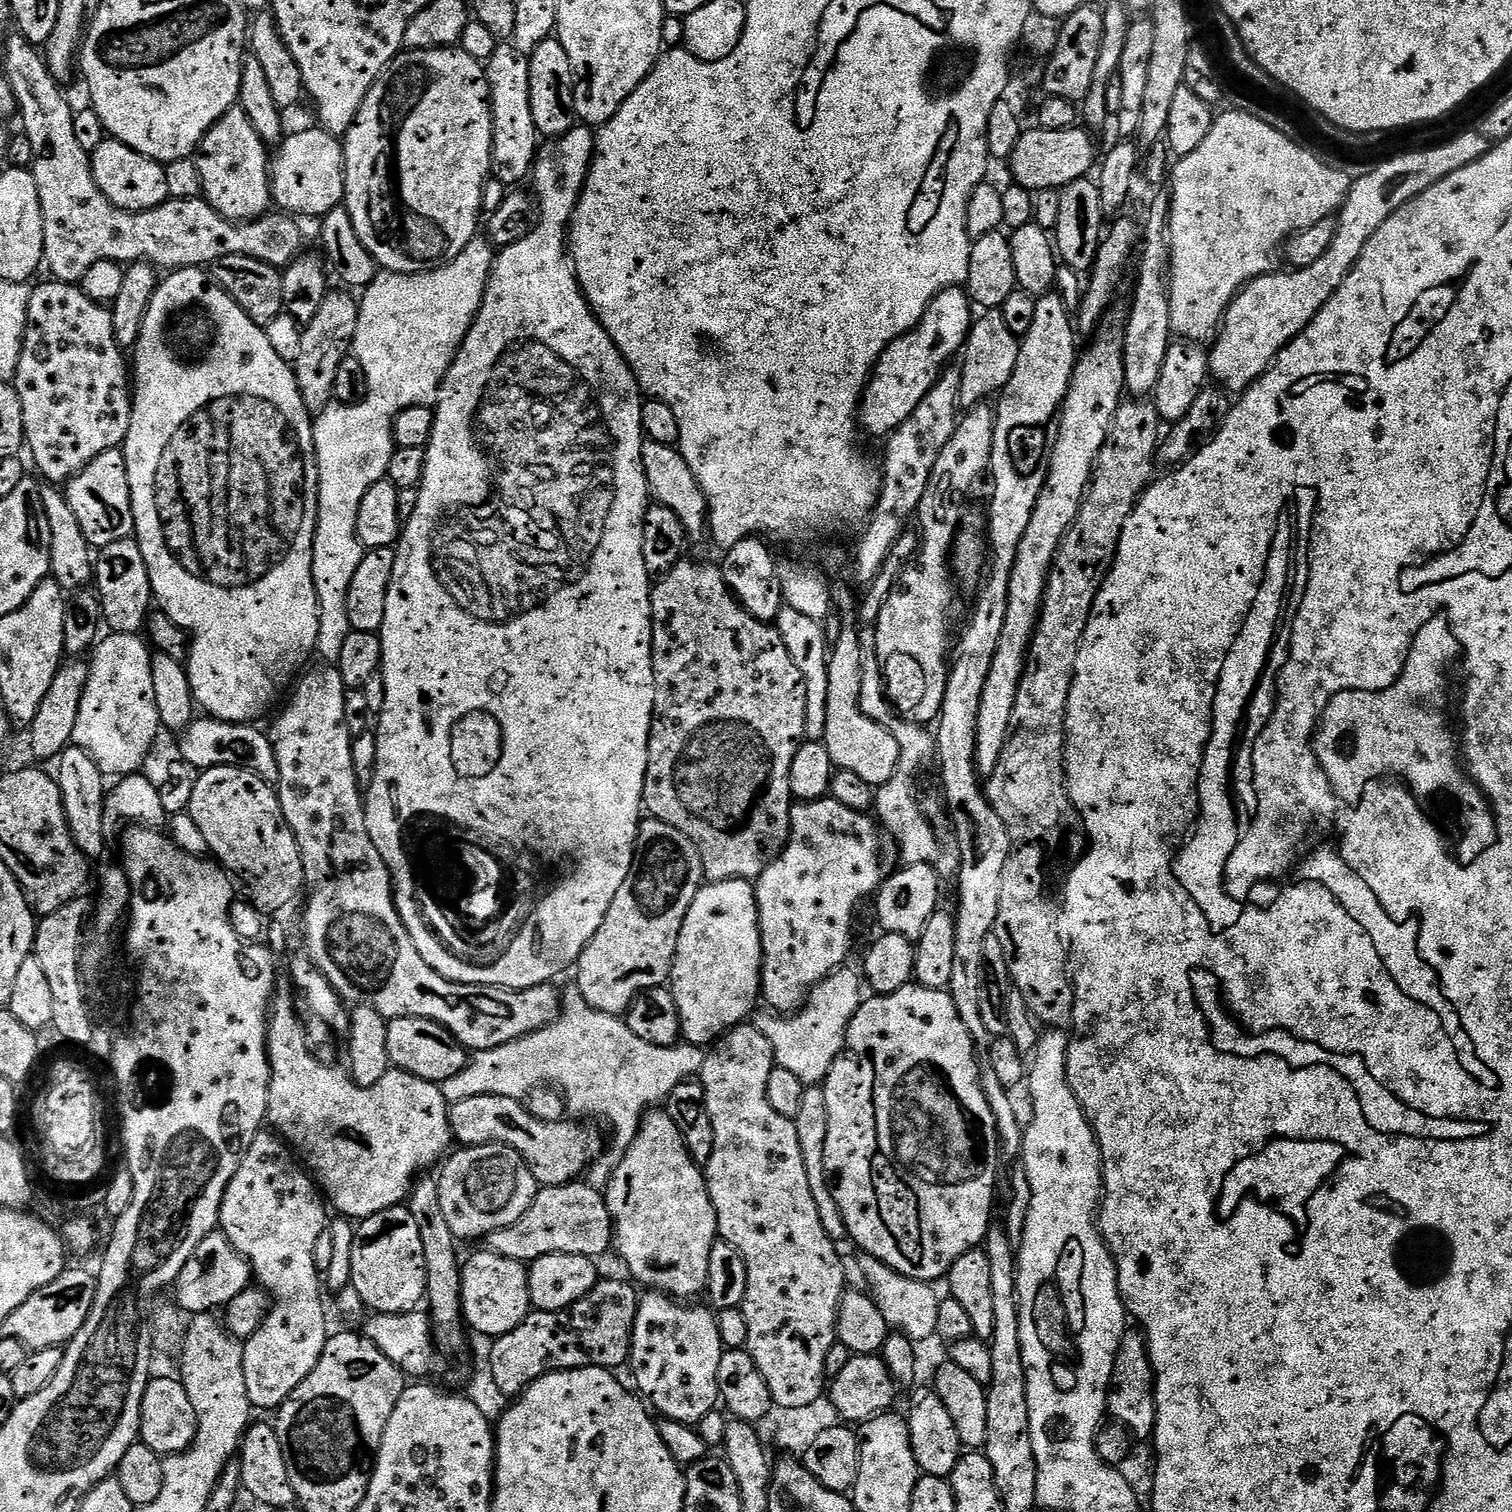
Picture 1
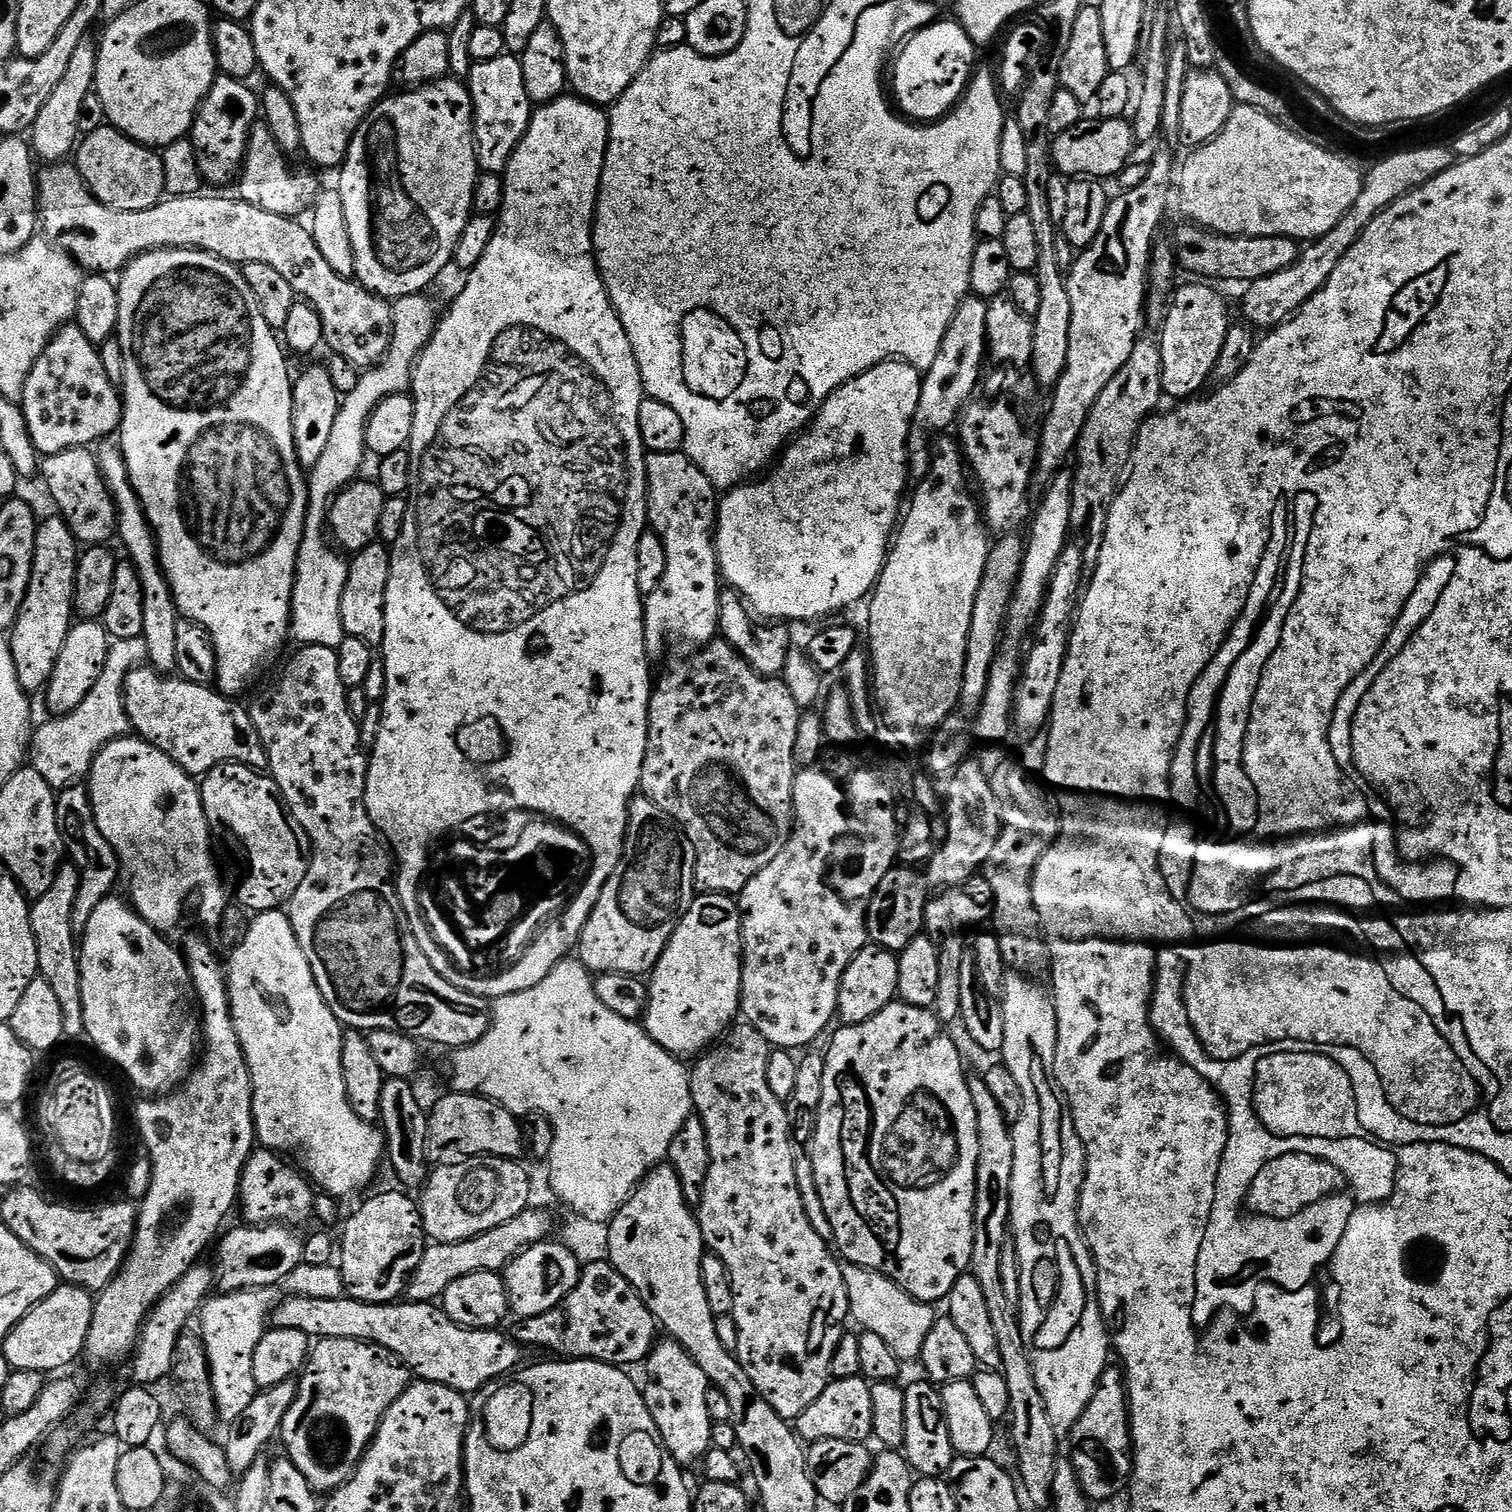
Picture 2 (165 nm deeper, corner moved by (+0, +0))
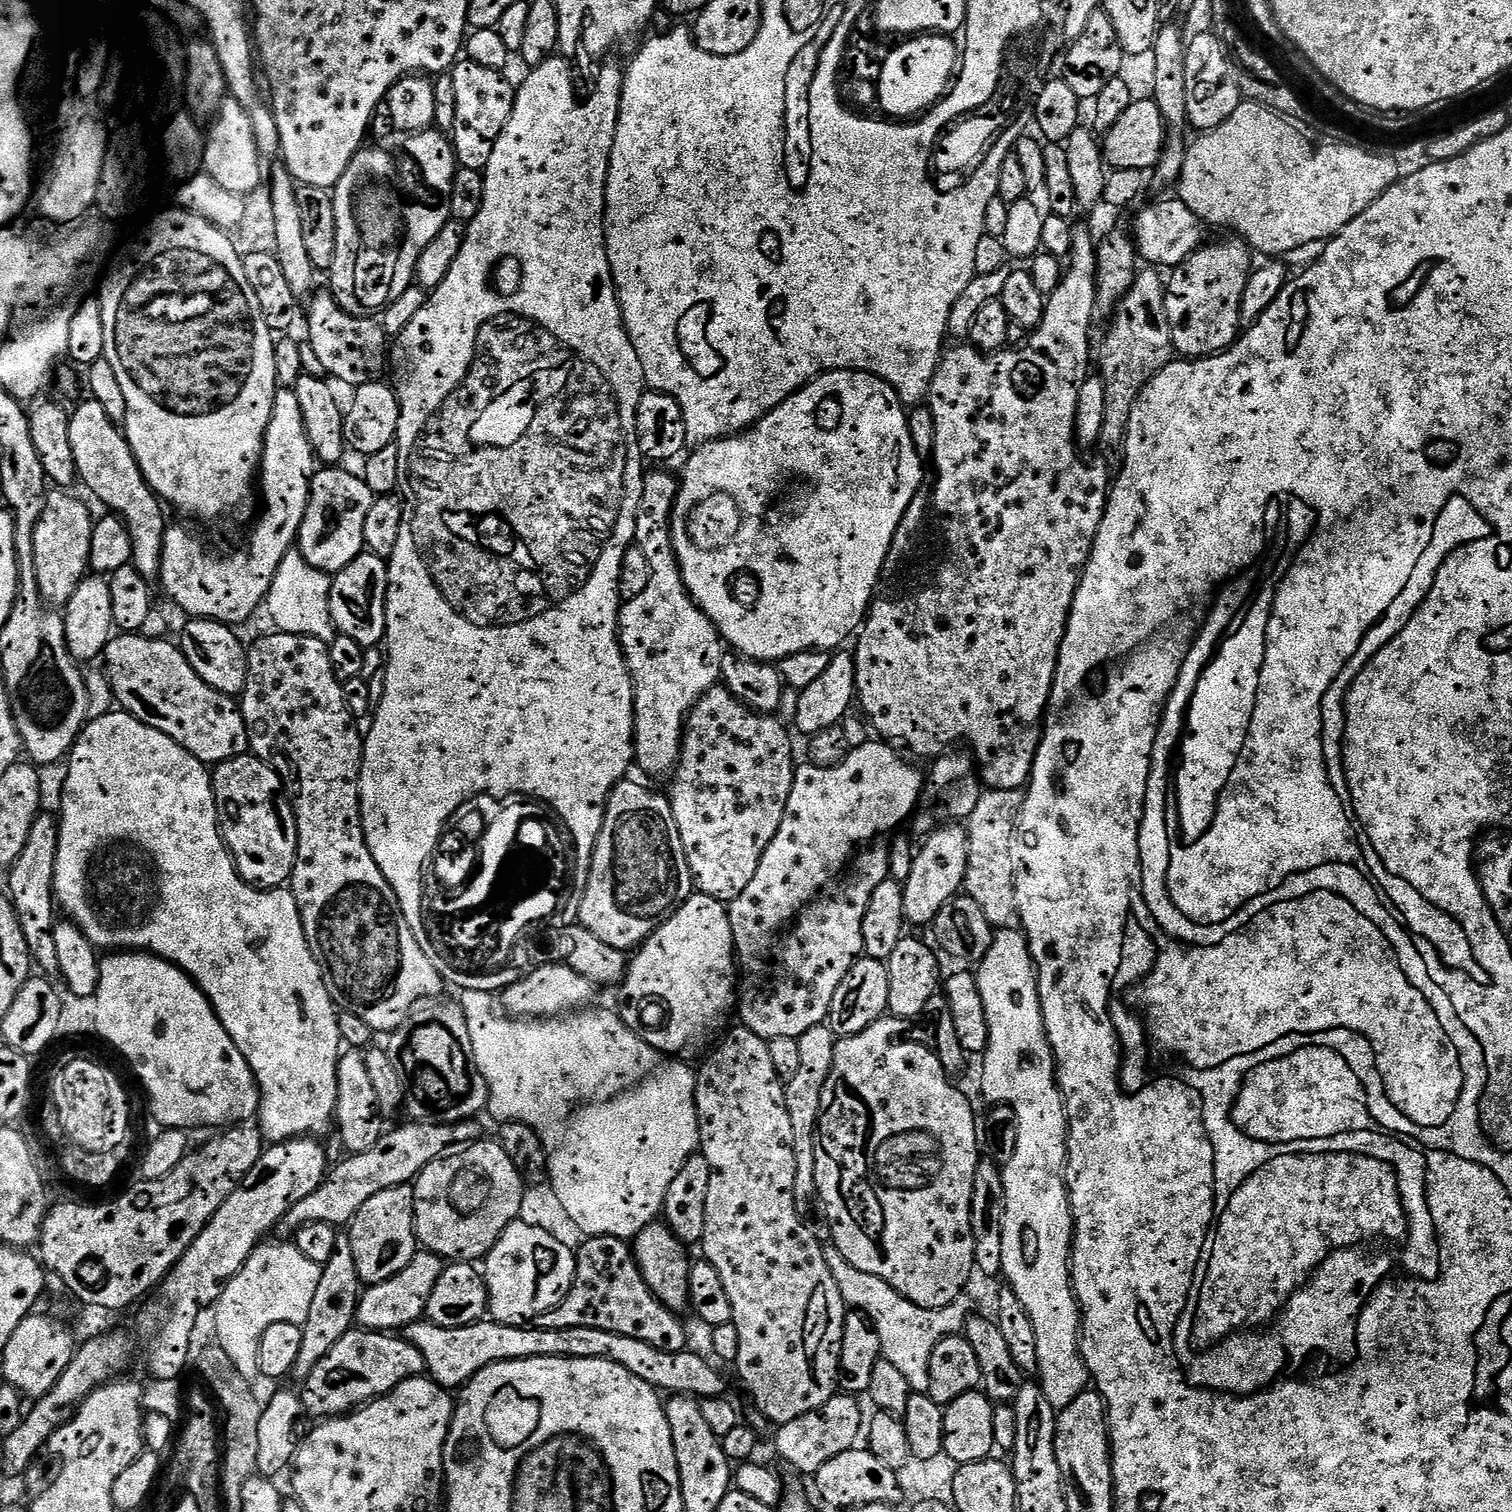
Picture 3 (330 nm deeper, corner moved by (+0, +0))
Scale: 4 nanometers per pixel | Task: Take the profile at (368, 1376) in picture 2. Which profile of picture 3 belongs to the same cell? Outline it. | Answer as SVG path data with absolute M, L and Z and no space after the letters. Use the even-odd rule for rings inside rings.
M353 1330L337 1342L334 1350L303 1381L304 1411L315 1418L342 1416L378 1396L385 1396L411 1376L424 1376L425 1372L422 1354L403 1335Z

